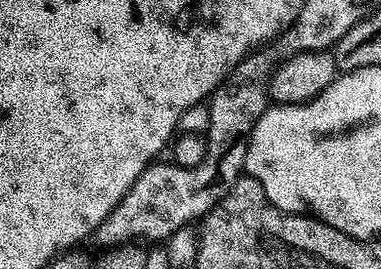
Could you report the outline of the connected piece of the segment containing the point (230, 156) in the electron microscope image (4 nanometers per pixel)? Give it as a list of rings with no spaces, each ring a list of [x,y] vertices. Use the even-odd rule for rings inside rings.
[[[256,53],[243,57],[242,62],[226,74],[226,80],[208,98],[210,127],[204,133],[204,159],[196,167],[187,169],[173,163],[149,165],[136,179],[136,183],[132,183],[124,199],[116,203],[104,223],[100,223],[96,237],[103,241],[103,246],[120,245],[133,239],[154,241],[150,243],[165,242],[178,229],[193,226],[211,213],[216,203],[220,203],[220,199],[224,199],[229,193],[230,186],[235,185],[239,177],[243,176],[246,142],[249,141],[250,132],[256,127],[260,115],[268,108],[266,57],[262,53]]]

